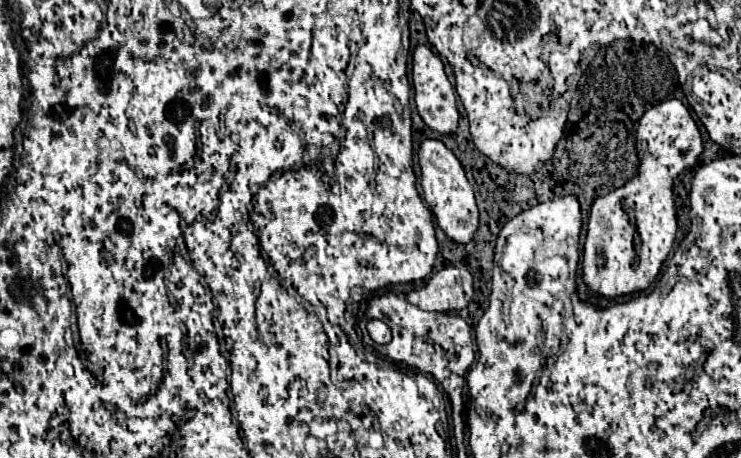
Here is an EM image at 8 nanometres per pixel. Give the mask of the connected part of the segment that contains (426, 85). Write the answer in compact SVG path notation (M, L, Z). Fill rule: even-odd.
M427 46L415 48L413 88L415 88L415 104L417 104L417 110L419 110L419 116L423 118L423 122L439 134L453 134L457 130L457 120L459 120L459 112L457 112L457 104L455 104L455 90L453 90L449 78L445 76L443 62Z

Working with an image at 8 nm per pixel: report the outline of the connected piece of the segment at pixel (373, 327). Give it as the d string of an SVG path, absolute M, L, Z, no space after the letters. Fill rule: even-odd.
M371 320L371 322L367 324L367 328L369 328L371 338L373 338L377 344L387 344L387 342L391 340L391 330L389 330L389 326L385 326L381 320Z

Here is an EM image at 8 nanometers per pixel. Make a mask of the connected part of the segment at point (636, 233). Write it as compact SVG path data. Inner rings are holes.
M665 100L643 114L637 126L635 146L637 146L637 158L639 158L637 176L633 176L621 188L615 188L609 194L599 196L595 200L595 208L591 210L589 222L587 222L587 240L583 250L583 280L591 294L599 294L605 298L631 294L633 290L645 290L657 276L663 260L671 252L671 246L677 234L673 180L685 168L693 166L697 156L703 150L699 128L695 120L691 118L689 110L679 100Z

